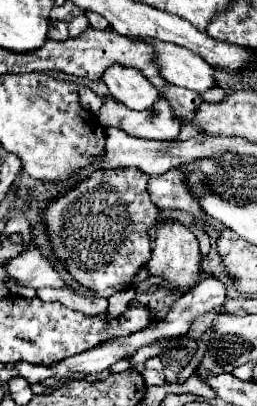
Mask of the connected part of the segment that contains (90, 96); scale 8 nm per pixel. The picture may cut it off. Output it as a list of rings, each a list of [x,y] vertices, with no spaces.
[[[80,87],[80,103],[82,103],[82,107],[86,107],[88,111],[94,113],[100,107],[100,97],[90,87]]]

